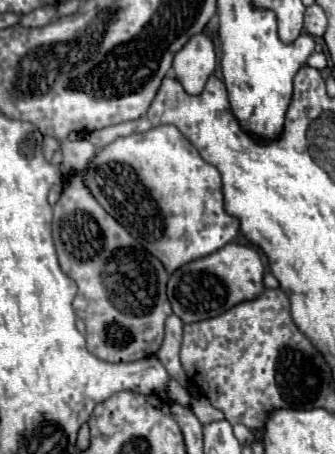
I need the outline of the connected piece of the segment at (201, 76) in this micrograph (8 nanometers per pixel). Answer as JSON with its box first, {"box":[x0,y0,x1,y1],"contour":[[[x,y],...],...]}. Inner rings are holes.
{"box":[172,33,214,95],"contour":[[[198,33],[174,55],[172,71],[188,95],[200,95],[214,67],[214,43],[204,33]]]}

